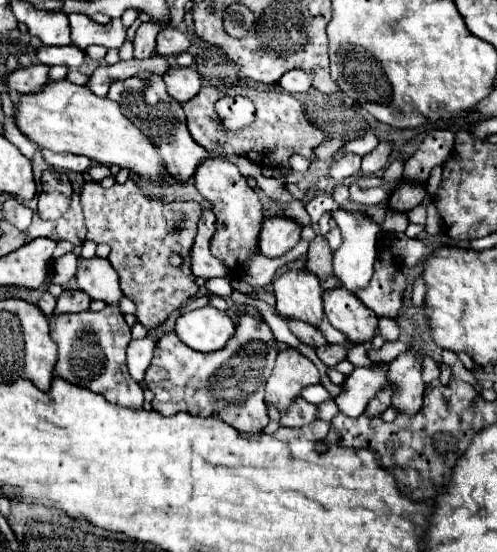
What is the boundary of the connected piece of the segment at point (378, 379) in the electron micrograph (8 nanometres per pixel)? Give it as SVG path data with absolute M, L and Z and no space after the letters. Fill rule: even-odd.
M378 361L366 369L356 367L348 375L344 391L334 401L344 415L358 417L360 413L364 413L368 401L372 397L376 397L376 393L380 389L384 389L386 385L388 385L388 369L384 367L382 361Z

